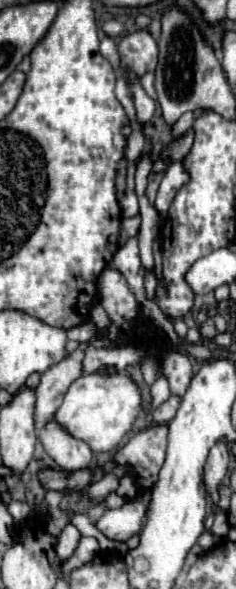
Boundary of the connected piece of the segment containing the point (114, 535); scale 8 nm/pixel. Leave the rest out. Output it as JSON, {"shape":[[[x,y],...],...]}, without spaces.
{"shape":[[[146,491],[146,503],[134,499],[124,503],[124,507],[120,509],[108,509],[96,523],[98,531],[112,541],[128,541],[132,535],[136,535],[142,529],[148,499],[150,499],[150,491]]]}

